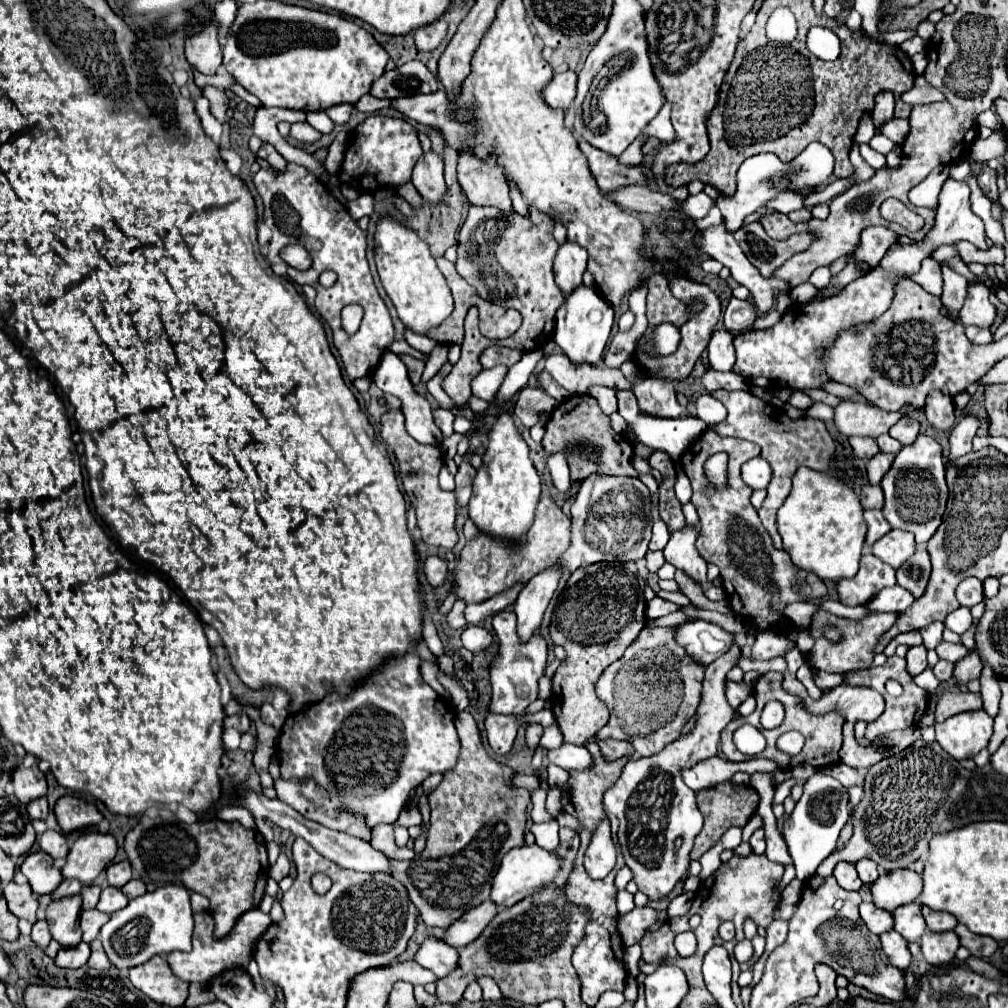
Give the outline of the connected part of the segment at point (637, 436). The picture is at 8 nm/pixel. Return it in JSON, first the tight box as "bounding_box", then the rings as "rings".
{"bounding_box":[616,390,708,460],"rings":[[[616,390],[618,400],[618,412],[628,422],[628,428],[632,430],[632,444],[634,446],[646,446],[650,450],[662,450],[670,454],[672,460],[678,460],[682,452],[708,428],[708,424],[696,416],[684,416],[684,418],[660,418],[652,414],[644,414],[638,404],[632,390]]]}

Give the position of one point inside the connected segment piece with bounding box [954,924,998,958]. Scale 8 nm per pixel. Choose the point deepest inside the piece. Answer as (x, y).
(984, 946)

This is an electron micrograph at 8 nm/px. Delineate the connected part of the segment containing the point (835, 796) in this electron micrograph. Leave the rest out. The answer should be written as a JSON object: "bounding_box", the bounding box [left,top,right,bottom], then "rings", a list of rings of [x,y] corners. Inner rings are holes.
{"bounding_box":[784,774,850,882],"rings":[[[814,774],[806,780],[804,784],[804,794],[802,798],[796,802],[794,812],[786,818],[784,822],[784,838],[792,856],[792,862],[796,866],[796,878],[800,882],[806,882],[808,878],[812,878],[816,874],[818,864],[828,858],[832,854],[832,850],[836,848],[840,830],[844,828],[844,824],[850,818],[848,812],[848,790],[832,776],[826,774]]]}

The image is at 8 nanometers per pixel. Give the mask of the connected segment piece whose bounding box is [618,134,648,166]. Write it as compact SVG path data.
M640 134L626 150L624 150L624 154L622 156L618 156L618 160L622 162L622 164L630 164L630 166L634 166L634 164L638 164L642 158L644 158L644 154L642 154L642 148L644 148L644 144L646 144L646 140L648 140L648 136L644 136L644 134Z

